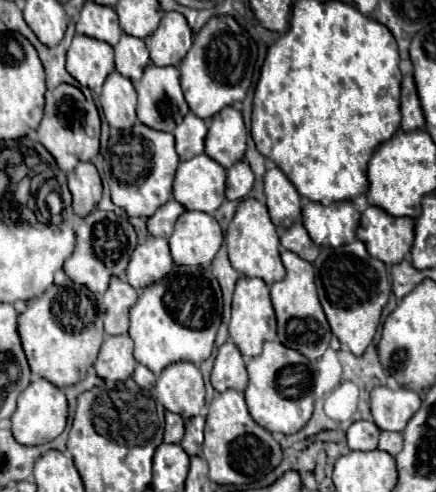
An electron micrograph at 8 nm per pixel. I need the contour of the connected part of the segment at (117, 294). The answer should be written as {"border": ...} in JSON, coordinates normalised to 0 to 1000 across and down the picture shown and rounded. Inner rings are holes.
{"border":[[[255,565],[250,573],[250,585],[236,602],[236,614],[245,622],[245,634],[241,634],[241,675],[255,679],[255,683],[268,683],[268,679],[291,679],[296,671],[296,626],[314,614],[319,598],[314,589],[273,569],[273,565]]]}

